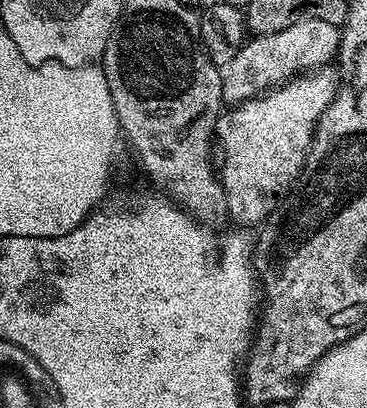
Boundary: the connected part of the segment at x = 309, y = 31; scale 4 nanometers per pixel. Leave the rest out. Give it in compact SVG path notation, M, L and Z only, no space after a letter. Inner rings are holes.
M295 19L291 25L287 25L287 29L266 35L254 34L246 38L239 53L227 61L221 72L222 100L226 104L236 105L265 94L270 87L276 87L295 75L326 67L336 60L340 44L341 27L319 19Z

